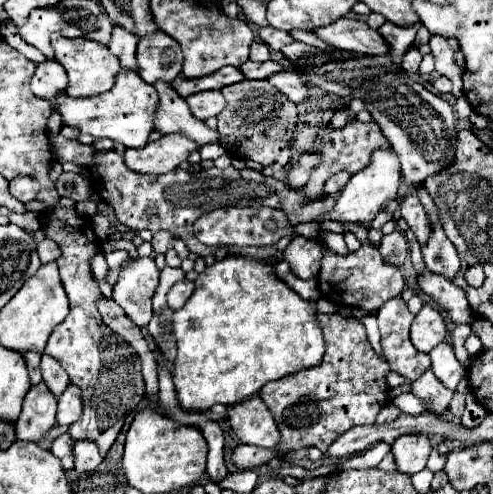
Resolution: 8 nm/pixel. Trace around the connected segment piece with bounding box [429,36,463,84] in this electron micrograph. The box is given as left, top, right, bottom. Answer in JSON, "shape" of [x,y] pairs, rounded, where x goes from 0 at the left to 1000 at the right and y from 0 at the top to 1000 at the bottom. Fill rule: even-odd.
{"shape":[[[874,73],[870,93],[874,93],[874,109],[878,109],[878,117],[882,117],[882,146],[907,154],[919,170],[935,166],[939,138],[927,138],[923,121],[919,121],[919,101],[915,101],[915,93],[907,89],[907,77]]]}

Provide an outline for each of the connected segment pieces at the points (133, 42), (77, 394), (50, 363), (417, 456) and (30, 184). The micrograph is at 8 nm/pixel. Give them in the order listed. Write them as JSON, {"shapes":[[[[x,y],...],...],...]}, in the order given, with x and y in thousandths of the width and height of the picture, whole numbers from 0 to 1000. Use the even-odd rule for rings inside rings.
{"shapes":[[[[245,53],[229,57],[229,73],[221,85],[221,101],[241,113],[245,138],[278,146],[278,121],[274,121],[274,101],[278,101],[278,81],[282,73],[270,73],[266,65],[258,65]]],[[[140,781],[120,806],[116,826],[116,858],[148,858],[164,842],[164,789],[156,781]]],[[[87,717],[87,725],[83,725],[83,753],[87,753],[87,773],[99,781],[103,798],[112,806],[120,806],[124,794],[140,781],[140,761],[128,749],[128,741],[112,725]]],[[[826,879],[797,895],[797,923],[805,935],[805,955],[846,960],[862,947],[874,915],[874,891],[862,879]]],[[[34,356],[18,368],[18,385],[39,409],[51,413],[51,409],[71,405],[71,397],[79,389],[79,372],[75,372],[75,364],[67,364],[59,356]]]]}

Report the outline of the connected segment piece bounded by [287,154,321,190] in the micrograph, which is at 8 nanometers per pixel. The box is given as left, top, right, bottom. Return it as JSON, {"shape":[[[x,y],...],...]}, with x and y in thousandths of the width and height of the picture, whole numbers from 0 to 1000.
{"shape":[[[615,312],[606,320],[606,328],[590,340],[590,352],[582,360],[582,372],[590,381],[615,381],[635,348],[635,340],[643,340],[643,332],[651,332],[651,316],[635,316],[635,312]]]}

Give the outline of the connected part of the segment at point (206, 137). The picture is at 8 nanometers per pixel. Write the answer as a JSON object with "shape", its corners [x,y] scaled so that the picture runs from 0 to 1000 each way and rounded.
{"shape":[[[318,166],[314,170],[318,190],[323,190],[323,215],[318,215],[318,263],[327,271],[343,267],[363,267],[400,287],[404,296],[444,287],[444,267],[428,263],[416,247],[400,243],[379,206],[367,202],[367,194],[339,170],[339,166]]]}

